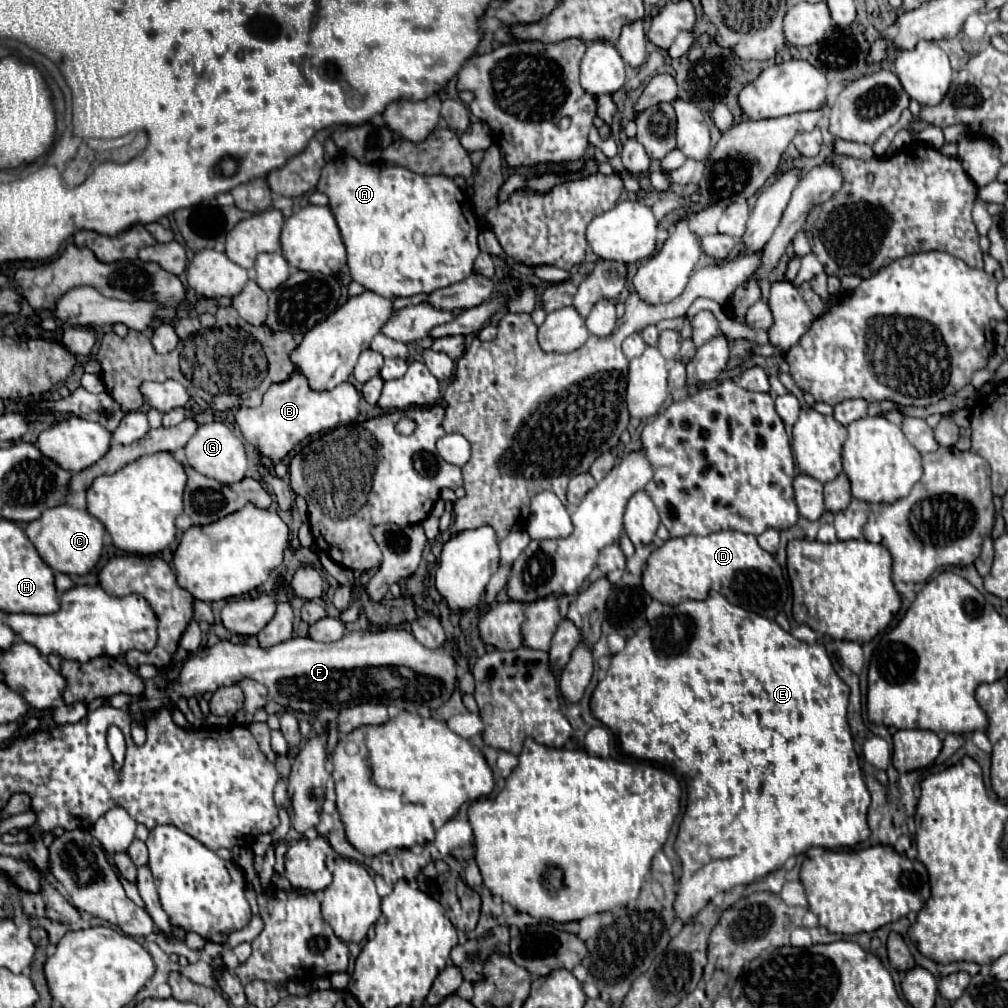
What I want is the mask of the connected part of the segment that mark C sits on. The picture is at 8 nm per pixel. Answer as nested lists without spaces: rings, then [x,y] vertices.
[[[54,506],[52,510],[44,510],[44,514],[36,520],[36,522],[30,522],[26,526],[26,536],[30,538],[30,542],[36,546],[40,558],[54,570],[54,572],[62,572],[62,574],[68,574],[68,576],[84,576],[88,574],[100,560],[102,556],[102,548],[104,548],[104,536],[106,536],[106,528],[104,524],[94,518],[88,510],[76,510],[72,506]]]

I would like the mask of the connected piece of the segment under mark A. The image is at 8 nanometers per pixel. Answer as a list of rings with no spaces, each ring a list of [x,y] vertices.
[[[340,154],[328,160],[316,186],[318,192],[330,200],[330,210],[340,228],[352,280],[384,298],[414,296],[420,292],[434,292],[460,282],[472,274],[478,256],[478,218],[472,210],[470,198],[454,184],[452,178],[436,174],[422,176],[404,166],[362,164],[352,156]]]

